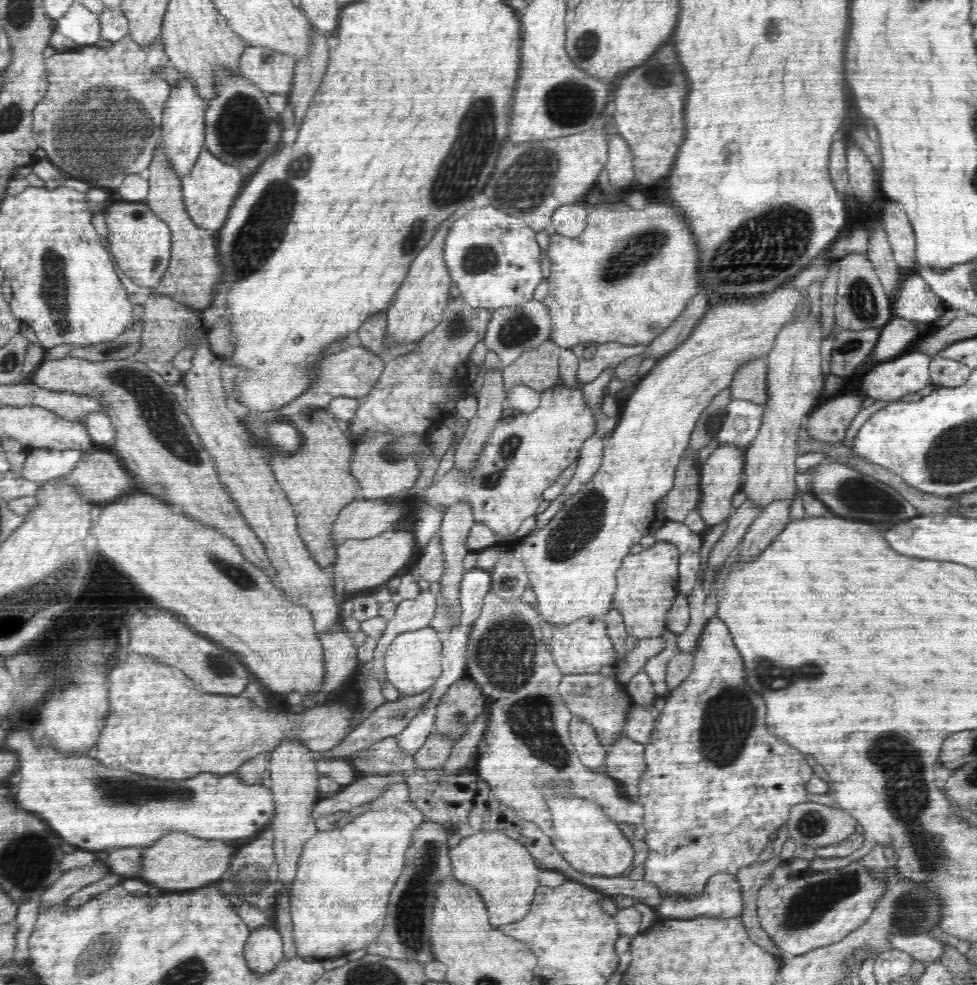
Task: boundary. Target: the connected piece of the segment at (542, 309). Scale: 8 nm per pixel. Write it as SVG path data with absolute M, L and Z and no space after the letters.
M535 299L524 302L522 305L504 306L492 310L492 318L487 324L486 334L483 338L488 350L498 355L503 367L516 362L526 350L538 348L546 340L551 340L552 317L548 306Z

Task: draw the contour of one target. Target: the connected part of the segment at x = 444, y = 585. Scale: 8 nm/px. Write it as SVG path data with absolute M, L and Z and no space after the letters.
M455 502L445 510L444 522L441 524L437 536L444 553L444 574L439 578L440 593L444 595L446 603L452 605L450 619L454 626L459 623L461 604L459 601L459 586L465 572L462 565L464 556L471 552L467 547L467 538L475 526L475 519L470 503Z

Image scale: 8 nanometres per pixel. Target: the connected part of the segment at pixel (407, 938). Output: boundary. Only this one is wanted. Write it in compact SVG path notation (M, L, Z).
M427 819L414 830L412 844L405 854L404 876L396 882L396 888L390 896L386 928L374 943L366 946L368 954L424 964L435 959L430 943L430 924L436 902L436 888L450 874L451 848L447 841L450 836L451 833L442 824Z

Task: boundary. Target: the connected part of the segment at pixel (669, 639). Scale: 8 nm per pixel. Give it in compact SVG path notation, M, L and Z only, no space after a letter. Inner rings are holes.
M666 628L663 630L661 637L664 641L664 648L654 658L650 658L642 670L650 677L654 692L658 696L666 696L669 693L666 684L667 667L672 658L680 653L681 650L676 645L678 634Z

